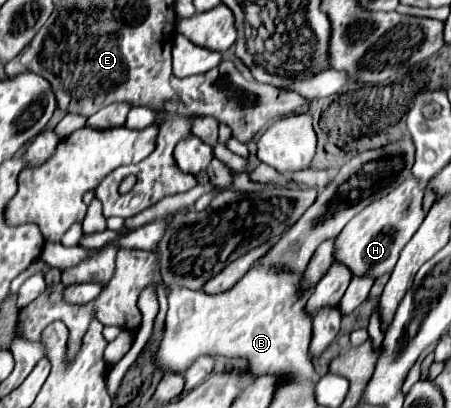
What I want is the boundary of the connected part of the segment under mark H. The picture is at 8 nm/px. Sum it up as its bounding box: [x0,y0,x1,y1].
[335,175,423,277]

